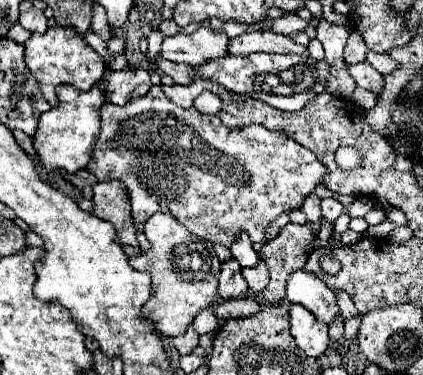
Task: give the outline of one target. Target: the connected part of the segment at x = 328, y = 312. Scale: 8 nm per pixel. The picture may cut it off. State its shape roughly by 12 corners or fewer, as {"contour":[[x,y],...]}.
{"contour":[[316,274],[288,278],[286,300],[324,324],[342,316],[336,294]]}

